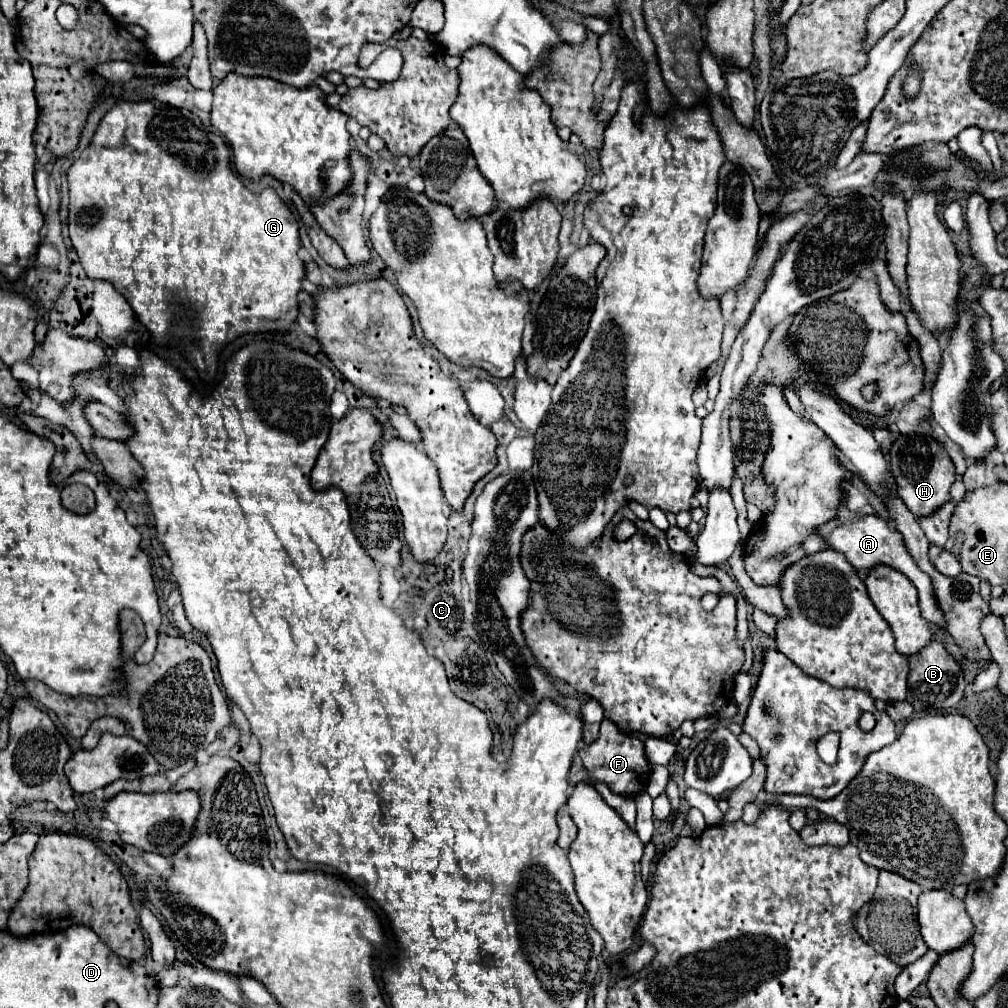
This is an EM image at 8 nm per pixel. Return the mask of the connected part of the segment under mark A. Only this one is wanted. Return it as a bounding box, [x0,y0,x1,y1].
[819,505,945,629]

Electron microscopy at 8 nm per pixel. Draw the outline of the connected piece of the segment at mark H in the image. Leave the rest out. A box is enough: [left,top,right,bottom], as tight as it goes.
[889,433,955,519]

